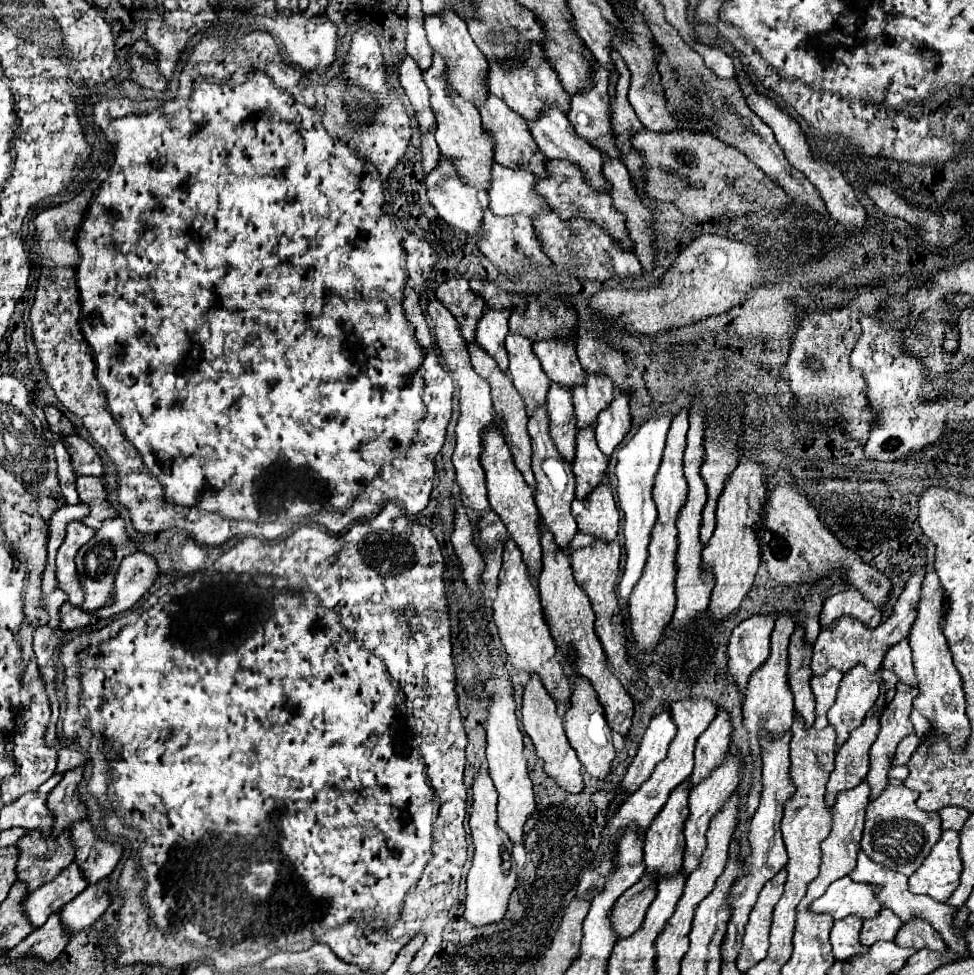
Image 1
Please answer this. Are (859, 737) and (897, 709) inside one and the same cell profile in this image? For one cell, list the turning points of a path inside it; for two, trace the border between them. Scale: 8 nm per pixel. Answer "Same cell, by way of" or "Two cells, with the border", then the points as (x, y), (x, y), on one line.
Two cells, with the border (867, 777), (870, 769), (869, 751), (878, 737), (880, 716), (883, 709), (894, 699), (897, 683), (900, 682)

